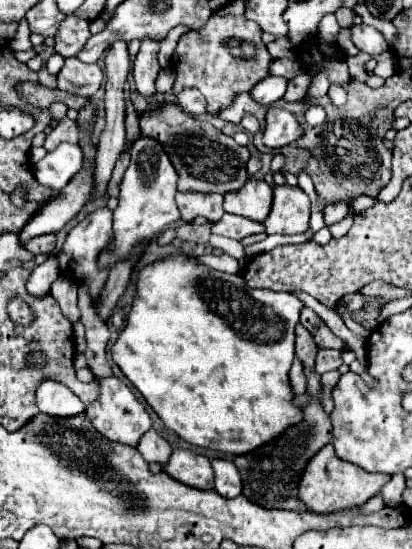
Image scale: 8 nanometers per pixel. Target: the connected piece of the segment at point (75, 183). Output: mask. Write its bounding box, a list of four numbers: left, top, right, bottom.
[20,162,94,240]

